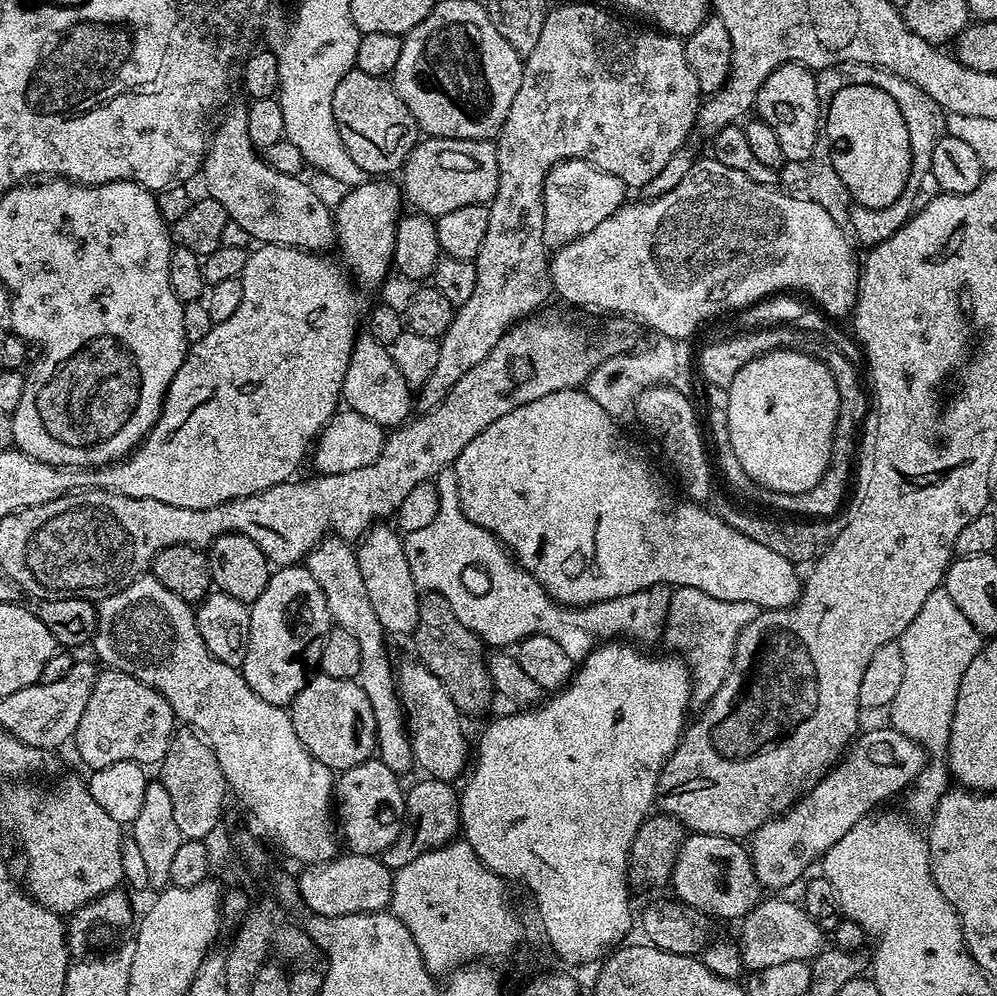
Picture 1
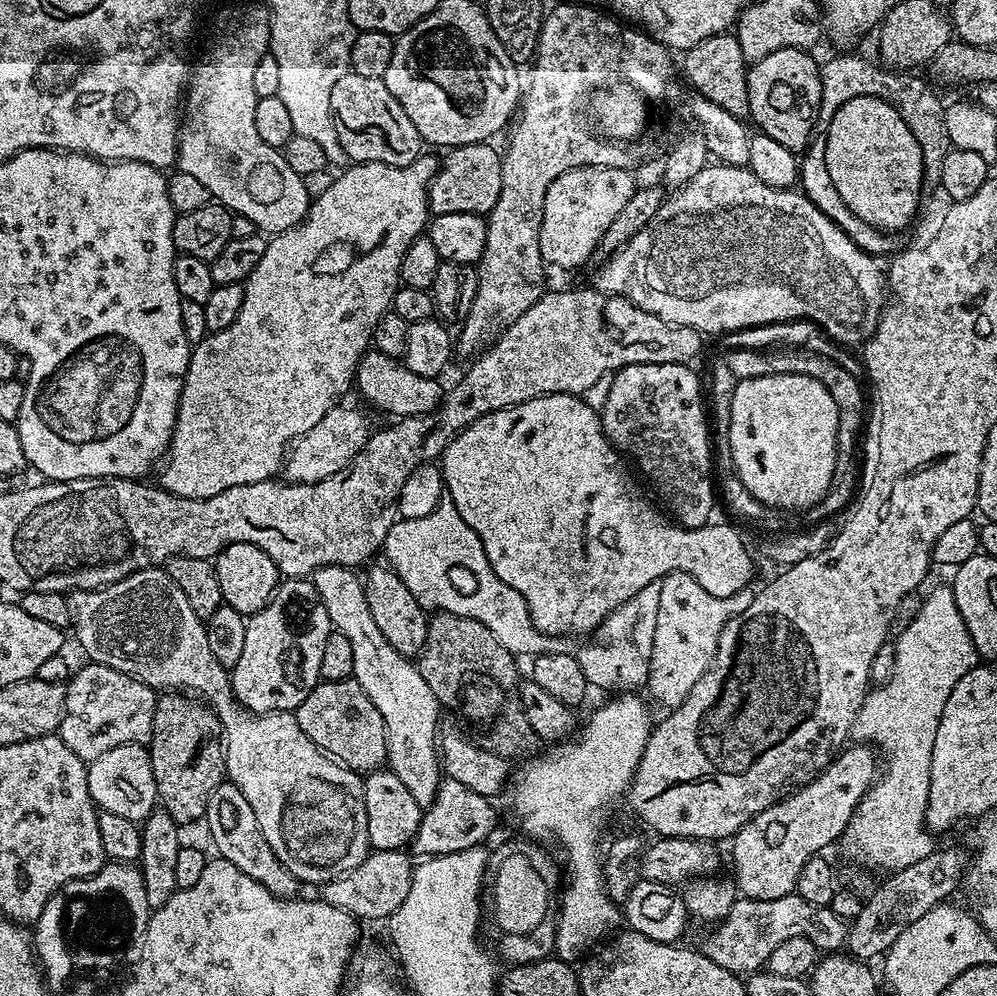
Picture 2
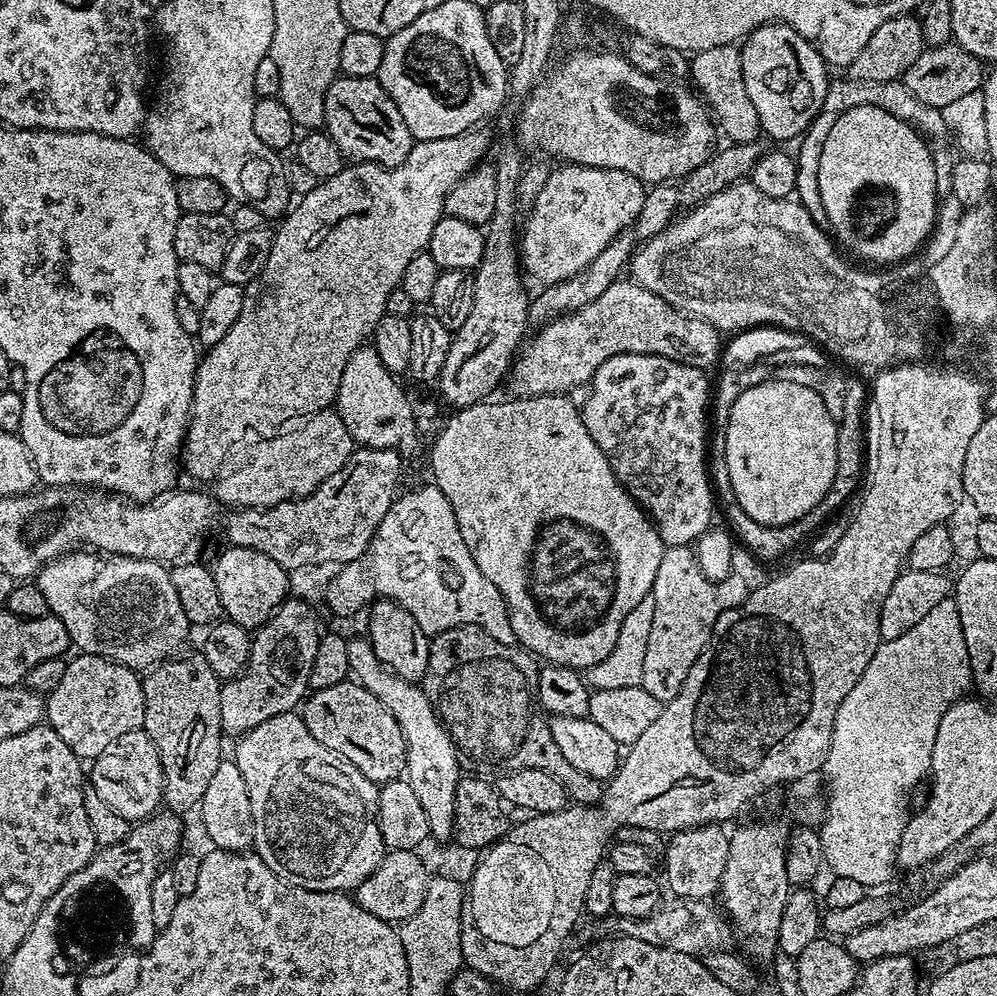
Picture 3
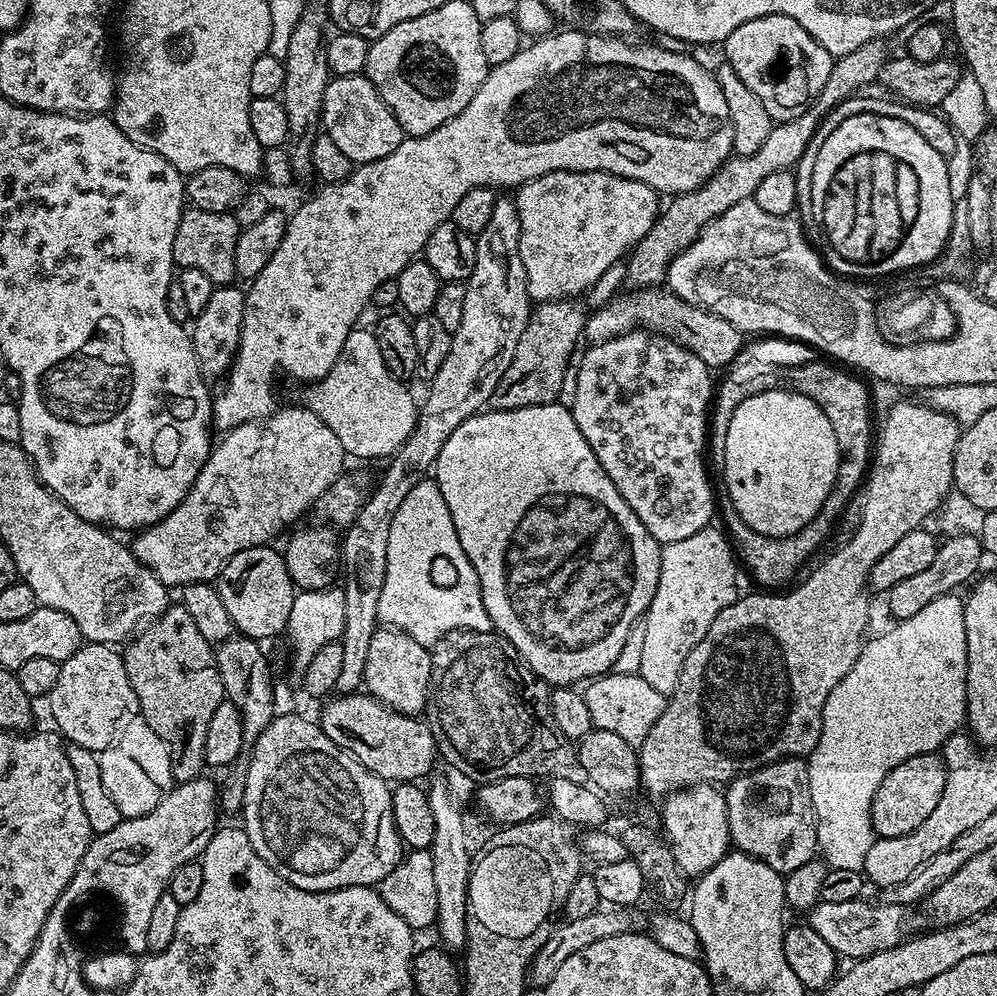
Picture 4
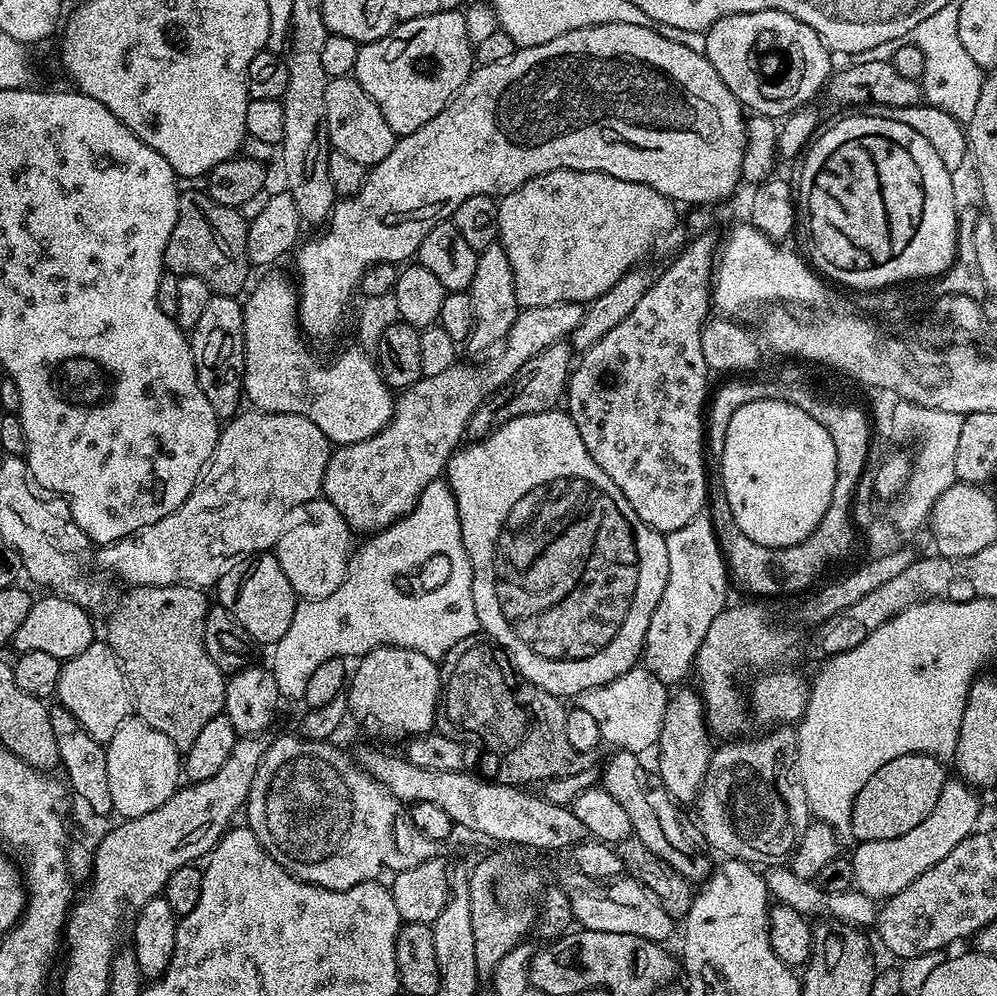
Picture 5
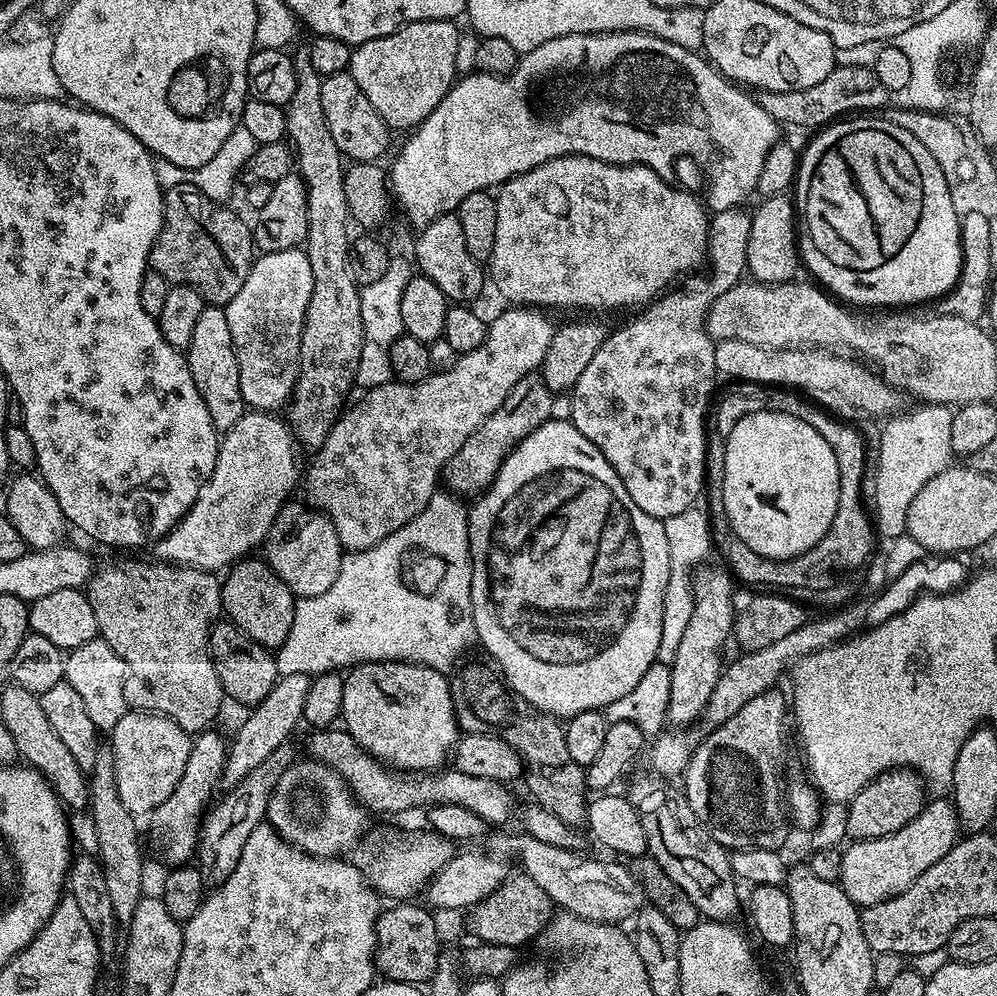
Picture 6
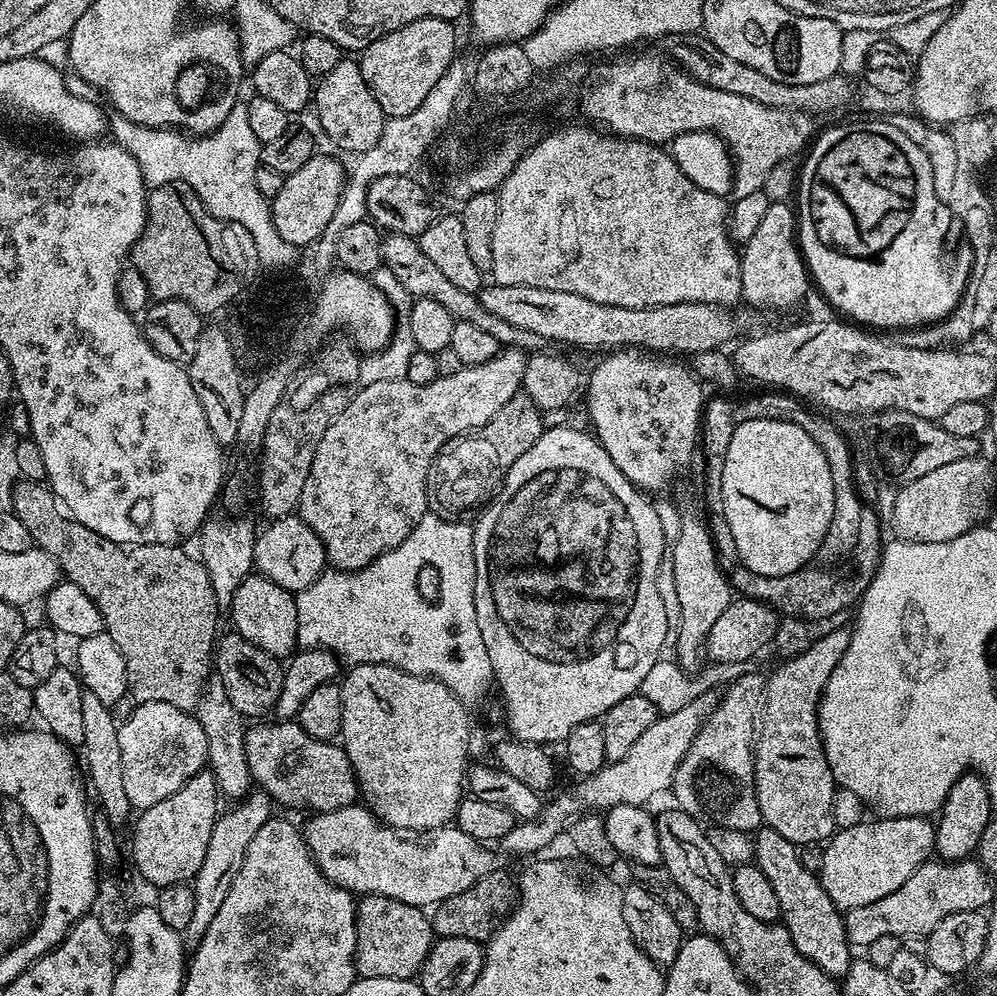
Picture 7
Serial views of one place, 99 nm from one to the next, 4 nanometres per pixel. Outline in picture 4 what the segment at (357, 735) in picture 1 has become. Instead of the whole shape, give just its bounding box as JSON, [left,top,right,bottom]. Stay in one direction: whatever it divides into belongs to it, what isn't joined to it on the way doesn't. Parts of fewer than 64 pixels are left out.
[318,690,438,782]

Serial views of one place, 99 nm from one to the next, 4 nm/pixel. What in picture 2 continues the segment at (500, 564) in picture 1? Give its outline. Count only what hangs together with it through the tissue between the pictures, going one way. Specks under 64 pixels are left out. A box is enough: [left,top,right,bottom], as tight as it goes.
[382,499,661,690]

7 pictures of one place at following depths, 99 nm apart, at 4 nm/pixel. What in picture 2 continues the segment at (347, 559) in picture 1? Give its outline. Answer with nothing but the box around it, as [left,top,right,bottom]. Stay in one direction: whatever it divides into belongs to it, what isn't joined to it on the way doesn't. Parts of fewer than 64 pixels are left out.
[310,564,442,806]

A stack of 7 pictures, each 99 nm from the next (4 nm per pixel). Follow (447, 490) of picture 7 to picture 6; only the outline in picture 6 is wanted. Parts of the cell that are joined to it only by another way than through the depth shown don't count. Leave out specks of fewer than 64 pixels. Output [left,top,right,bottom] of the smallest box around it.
[442,371,554,498]

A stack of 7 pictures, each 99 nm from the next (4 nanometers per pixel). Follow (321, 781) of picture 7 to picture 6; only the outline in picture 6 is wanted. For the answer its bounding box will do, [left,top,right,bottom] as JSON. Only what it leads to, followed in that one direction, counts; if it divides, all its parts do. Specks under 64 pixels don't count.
[307,726,512,825]

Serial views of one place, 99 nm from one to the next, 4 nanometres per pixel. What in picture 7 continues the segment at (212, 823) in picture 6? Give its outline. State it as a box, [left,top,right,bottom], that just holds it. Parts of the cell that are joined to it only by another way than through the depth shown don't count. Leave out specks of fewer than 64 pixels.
[181,791,273,953]

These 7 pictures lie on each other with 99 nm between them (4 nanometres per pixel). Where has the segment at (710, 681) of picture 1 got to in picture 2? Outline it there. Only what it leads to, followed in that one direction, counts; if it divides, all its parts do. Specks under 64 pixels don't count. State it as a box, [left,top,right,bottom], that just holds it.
[645,572,756,709]

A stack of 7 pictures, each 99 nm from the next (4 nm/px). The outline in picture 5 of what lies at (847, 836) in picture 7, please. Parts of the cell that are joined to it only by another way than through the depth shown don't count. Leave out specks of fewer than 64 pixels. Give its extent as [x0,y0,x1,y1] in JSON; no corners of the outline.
[850,778,980,902]

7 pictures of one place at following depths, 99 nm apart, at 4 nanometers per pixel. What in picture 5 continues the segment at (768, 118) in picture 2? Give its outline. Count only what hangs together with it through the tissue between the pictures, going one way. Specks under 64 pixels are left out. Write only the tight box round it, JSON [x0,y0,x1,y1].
[704,8,833,118]

